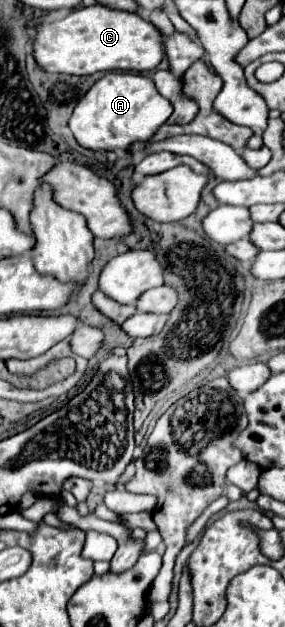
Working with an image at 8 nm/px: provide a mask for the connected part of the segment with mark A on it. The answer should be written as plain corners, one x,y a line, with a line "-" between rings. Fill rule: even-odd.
108,72
78,102
70,118
70,130
76,140
90,150
128,150
132,142
150,140
154,132
170,118
172,104
154,86
148,76
134,72

